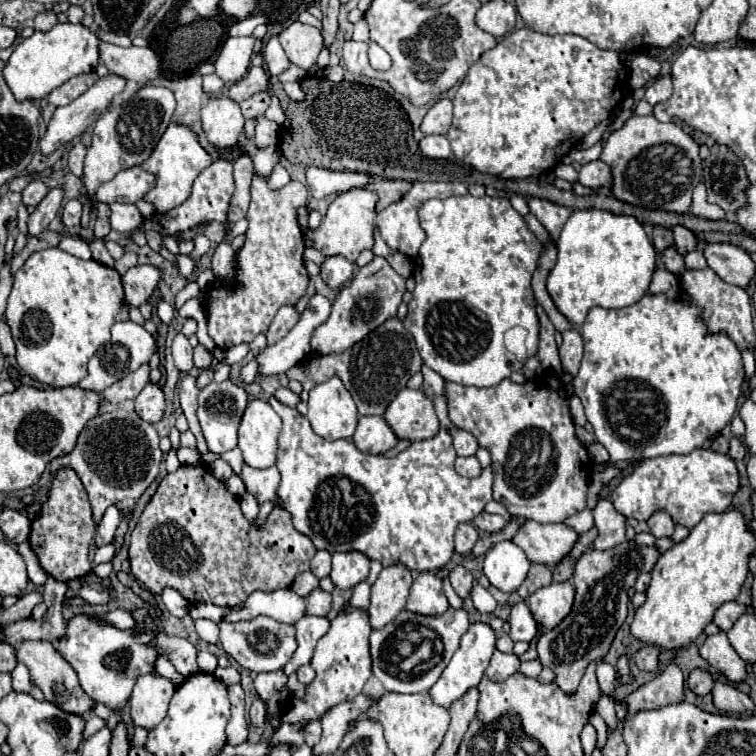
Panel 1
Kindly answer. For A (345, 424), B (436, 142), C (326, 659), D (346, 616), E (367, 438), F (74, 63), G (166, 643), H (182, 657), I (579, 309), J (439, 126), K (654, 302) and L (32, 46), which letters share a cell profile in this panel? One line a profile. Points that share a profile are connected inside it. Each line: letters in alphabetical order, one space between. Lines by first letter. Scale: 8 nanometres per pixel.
A
B
C D
E
F L
G H
I
J
K

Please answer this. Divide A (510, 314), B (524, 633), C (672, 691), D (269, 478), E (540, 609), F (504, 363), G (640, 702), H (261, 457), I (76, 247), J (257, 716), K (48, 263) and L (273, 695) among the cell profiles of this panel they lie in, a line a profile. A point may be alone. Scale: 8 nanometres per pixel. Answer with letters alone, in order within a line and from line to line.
A F
B
C G
D
E
H
I
J
K
L

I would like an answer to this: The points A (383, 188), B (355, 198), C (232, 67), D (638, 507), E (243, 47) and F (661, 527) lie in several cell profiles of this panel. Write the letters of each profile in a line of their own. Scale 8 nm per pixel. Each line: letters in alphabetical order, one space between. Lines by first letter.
A
B
C E
D
F

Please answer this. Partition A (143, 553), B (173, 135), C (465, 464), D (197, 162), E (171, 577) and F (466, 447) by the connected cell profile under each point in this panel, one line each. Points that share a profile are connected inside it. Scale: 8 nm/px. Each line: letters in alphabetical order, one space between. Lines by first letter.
A E
B D
C
F

